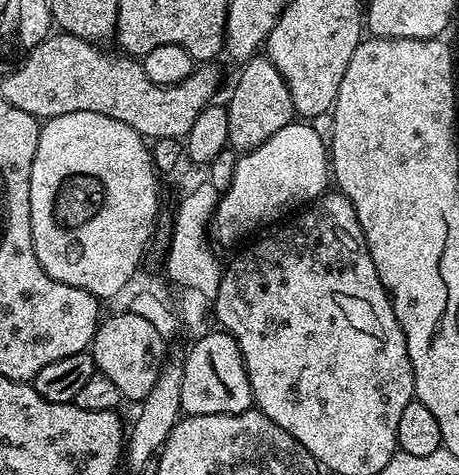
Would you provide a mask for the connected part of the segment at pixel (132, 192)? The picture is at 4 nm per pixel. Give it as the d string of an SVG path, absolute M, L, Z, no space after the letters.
M65 113L61 117L46 120L39 128L37 153L33 157L33 169L29 173L29 213L33 229L33 249L37 253L37 261L41 261L41 269L49 273L57 281L65 285L73 285L77 289L85 289L100 301L114 297L118 291L127 287L127 282L135 275L139 262L143 259L143 250L151 239L151 230L155 227L155 218L159 215L159 183L155 166L151 163L151 152L143 136L138 135L129 125L121 121L113 121L113 117L105 117L101 113Z

